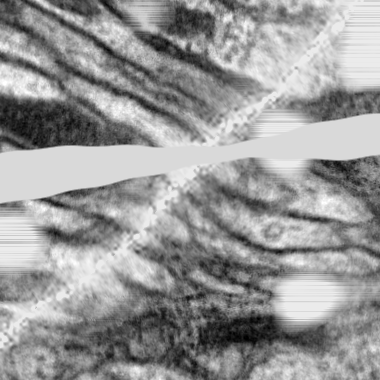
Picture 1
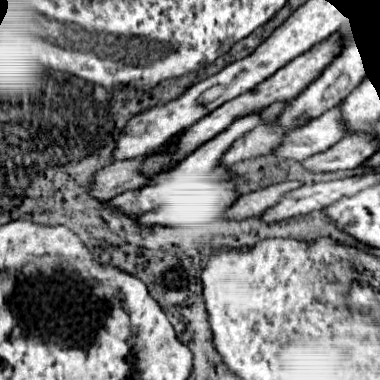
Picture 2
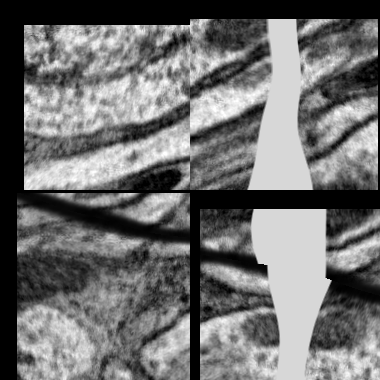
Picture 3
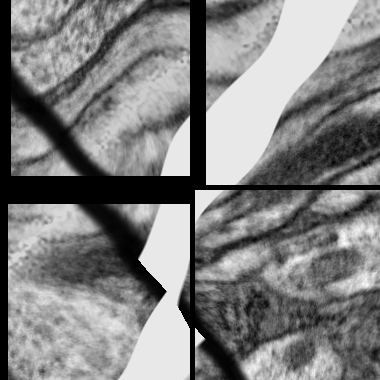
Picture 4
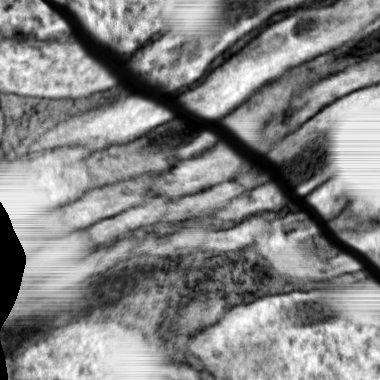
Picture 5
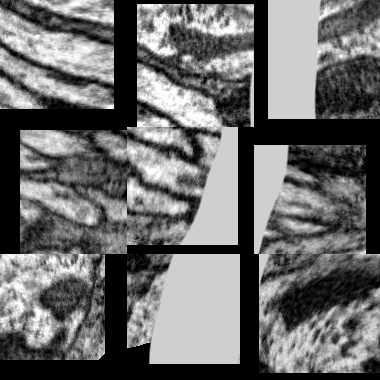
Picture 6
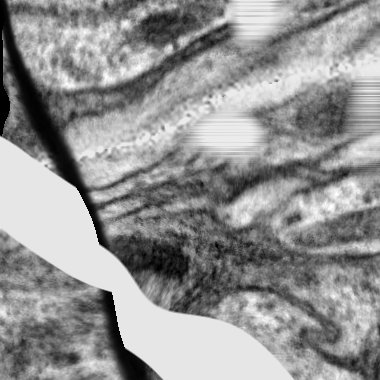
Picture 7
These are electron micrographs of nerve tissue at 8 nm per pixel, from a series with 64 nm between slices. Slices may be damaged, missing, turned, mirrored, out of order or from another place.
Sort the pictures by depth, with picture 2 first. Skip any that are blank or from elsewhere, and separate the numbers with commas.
2, 6, 7, 1, 4, 5, 3

